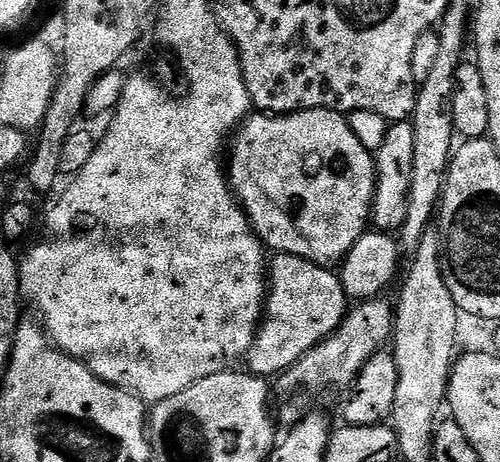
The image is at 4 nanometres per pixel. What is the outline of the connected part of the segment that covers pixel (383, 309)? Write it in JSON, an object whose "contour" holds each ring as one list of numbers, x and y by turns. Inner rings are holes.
{"contour":[[385,298,363,300,350,307,345,320,319,346,307,350,299,362,295,362,271,384,271,400,275,405,275,420,278,425,297,424,317,408,316,404,332,388,348,389,363,370,367,358,382,351,390,343,395,323,395,308]]}

